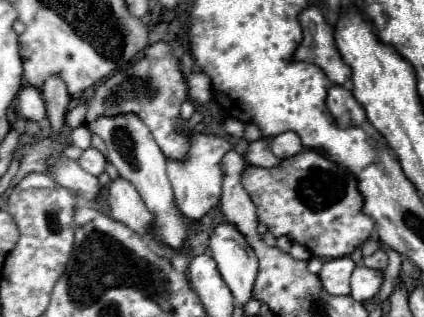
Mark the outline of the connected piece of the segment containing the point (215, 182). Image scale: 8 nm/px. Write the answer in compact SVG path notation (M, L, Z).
M191 134L189 136L189 152L185 160L167 160L167 174L173 186L175 202L179 210L193 220L201 220L207 212L211 212L213 206L219 204L221 198L221 180L223 170L219 166L223 154L231 150L231 144L225 138L213 136L213 134Z

